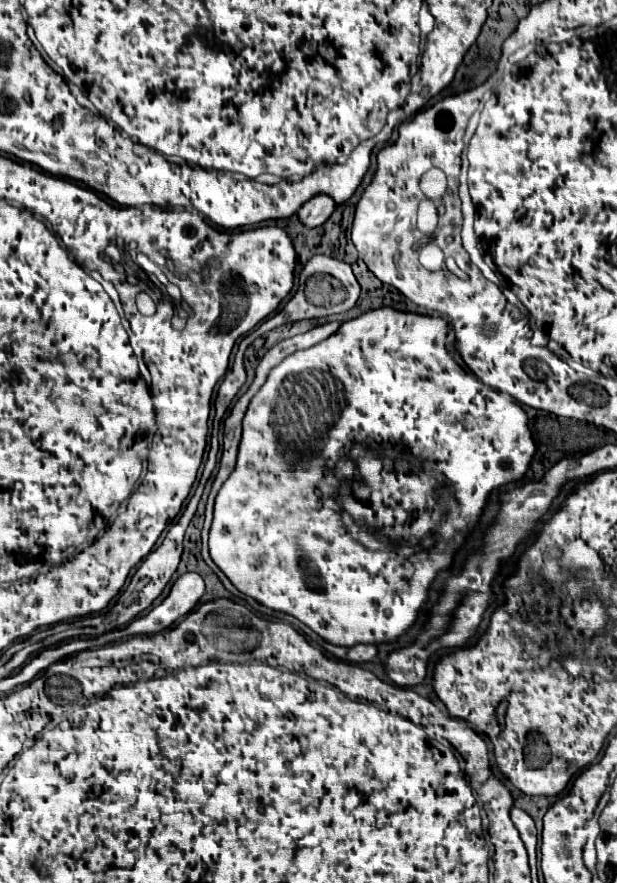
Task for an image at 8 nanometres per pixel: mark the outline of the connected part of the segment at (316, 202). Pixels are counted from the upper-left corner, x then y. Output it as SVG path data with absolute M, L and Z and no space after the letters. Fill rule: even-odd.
M317 195L299 209L297 217L305 227L319 227L329 219L333 209L335 209L335 203L333 203L331 197Z

